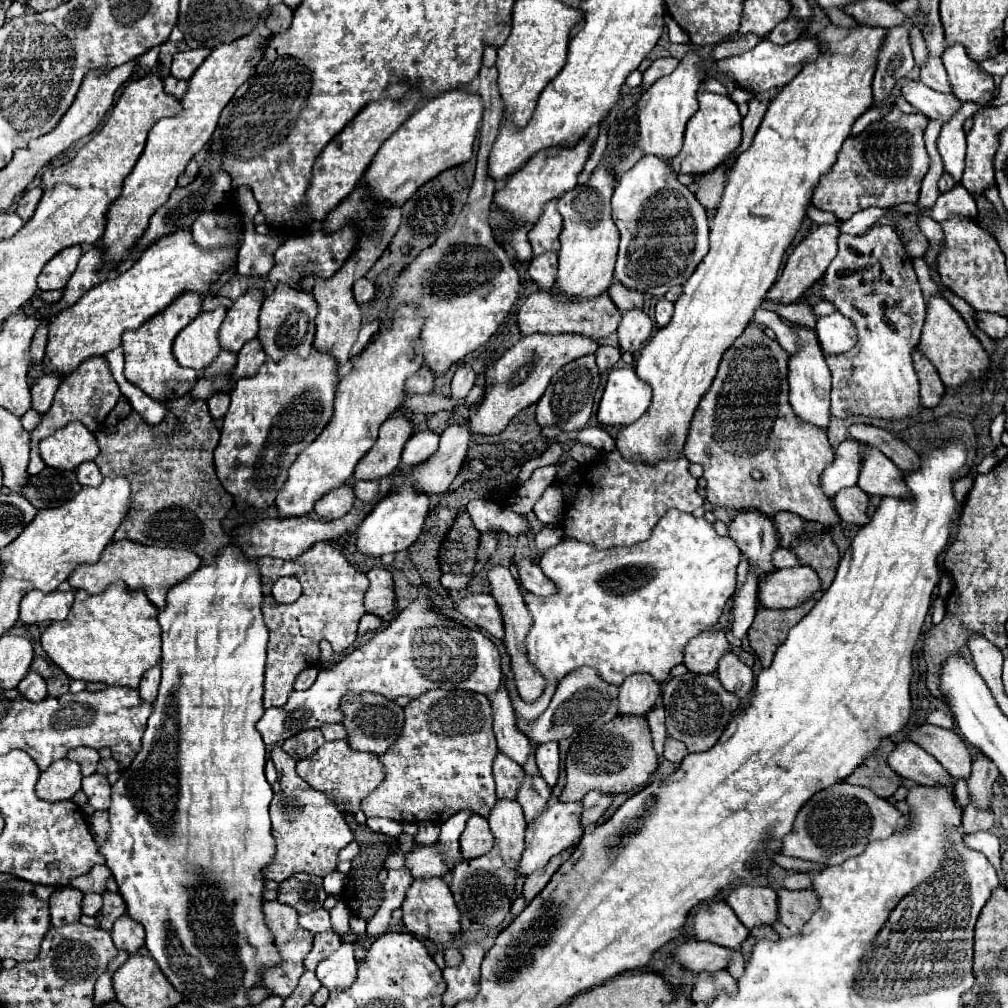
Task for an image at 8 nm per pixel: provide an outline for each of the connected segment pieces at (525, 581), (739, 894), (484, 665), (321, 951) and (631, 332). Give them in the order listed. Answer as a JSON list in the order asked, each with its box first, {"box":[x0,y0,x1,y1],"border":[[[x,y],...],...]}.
[{"box":[518,559,556,597],"border":[[[522,559],[518,565],[518,577],[520,577],[520,585],[534,593],[534,595],[540,595],[540,597],[546,597],[546,595],[552,595],[556,593],[556,587],[554,583],[542,573],[542,569],[532,561],[532,559]]]},{"box":[726,885,776,929],"border":[[[740,885],[728,893],[726,903],[748,929],[776,921],[776,891],[770,887]]]},{"box":[256,595,502,745],"border":[[[420,595],[410,603],[388,629],[378,631],[368,643],[352,651],[340,663],[318,673],[314,685],[306,691],[292,691],[284,707],[270,707],[256,723],[266,745],[290,739],[292,735],[322,727],[322,723],[342,723],[340,699],[348,693],[372,691],[388,699],[400,695],[418,697],[430,689],[468,689],[474,693],[492,693],[502,681],[500,653],[496,645],[478,629],[468,629],[452,619],[434,613],[432,603]]]},{"box":[304,931,342,971],"border":[[[334,931],[314,935],[314,947],[312,947],[312,951],[308,953],[308,957],[306,957],[306,961],[304,961],[304,963],[306,963],[306,969],[314,971],[316,965],[318,965],[322,959],[330,957],[340,945],[342,945],[340,935],[336,935]]]},{"box":[618,309,652,351],"border":[[[630,309],[622,315],[622,323],[618,327],[618,341],[622,351],[640,351],[642,345],[650,339],[652,321],[644,309]]]}]

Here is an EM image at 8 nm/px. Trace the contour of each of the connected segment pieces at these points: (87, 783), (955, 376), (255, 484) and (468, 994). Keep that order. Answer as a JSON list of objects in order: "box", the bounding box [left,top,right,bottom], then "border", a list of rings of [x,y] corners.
[{"box":[82,773,110,811],"border":[[[94,773],[82,779],[82,791],[88,797],[88,805],[92,805],[96,811],[110,807],[110,783],[104,775]]]},{"box":[916,295,990,387],"border":[[[932,295],[928,299],[926,321],[924,321],[922,337],[916,349],[932,361],[932,365],[940,373],[940,379],[946,387],[962,385],[972,373],[986,373],[990,365],[988,353],[984,351],[982,343],[972,335],[962,315],[942,295]]]},{"box":[214,347,342,509],"border":[[[312,347],[308,357],[296,357],[296,353],[288,353],[284,361],[272,361],[268,357],[254,377],[242,377],[236,381],[230,393],[228,413],[224,415],[222,437],[214,451],[214,465],[218,479],[222,481],[224,489],[236,497],[240,509],[266,509],[274,503],[274,497],[284,485],[292,461],[322,433],[322,429],[332,419],[334,395],[340,379],[342,377],[338,373],[338,361],[330,353]]]},{"box":[442,941,486,1007],"border":[[[468,941],[460,947],[460,953],[464,957],[462,963],[442,971],[448,985],[444,993],[444,1005],[448,1007],[454,1007],[464,999],[474,999],[480,985],[480,963],[486,951],[478,941]]]}]

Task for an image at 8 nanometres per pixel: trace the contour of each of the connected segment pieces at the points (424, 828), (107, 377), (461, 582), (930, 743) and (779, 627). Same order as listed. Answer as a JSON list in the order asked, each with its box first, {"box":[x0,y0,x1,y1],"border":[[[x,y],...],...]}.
[{"box":[410,821,440,851],"border":[[[428,821],[418,823],[418,833],[414,837],[414,845],[412,845],[410,851],[418,849],[418,847],[424,847],[424,845],[434,845],[436,839],[438,839],[438,833],[440,833],[440,827],[434,827]]]},{"box":[32,355,122,445],"border":[[[96,355],[96,357],[90,357],[90,359],[82,361],[70,375],[66,375],[62,379],[62,383],[60,383],[60,387],[54,395],[52,407],[48,409],[48,413],[44,413],[40,425],[32,431],[32,445],[38,445],[40,439],[52,435],[56,429],[64,427],[70,421],[80,421],[90,431],[96,431],[104,423],[106,415],[114,409],[120,395],[122,395],[120,387],[112,377],[112,371],[110,371],[110,365],[108,365],[106,357]]]},{"box":[440,575,470,591],"border":[[[442,575],[440,577],[440,583],[444,585],[444,587],[448,587],[448,589],[458,589],[458,591],[462,591],[462,589],[466,589],[468,587],[468,583],[470,583],[470,575]]]},{"box":[908,723,972,779],"border":[[[924,723],[914,727],[908,733],[908,739],[920,745],[926,753],[930,753],[954,779],[970,777],[970,767],[972,767],[970,753],[960,735],[956,735],[954,731]]]},{"box":[748,597,816,667],"border":[[[816,597],[792,609],[758,609],[752,627],[748,629],[748,639],[762,667],[768,667],[772,663],[774,651],[784,641],[790,627],[794,627],[812,609],[814,603]]]}]

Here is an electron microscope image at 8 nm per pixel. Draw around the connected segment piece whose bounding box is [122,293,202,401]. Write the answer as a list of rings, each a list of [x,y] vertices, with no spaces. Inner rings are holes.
[[[184,293],[184,297],[178,297],[174,305],[164,309],[164,313],[148,319],[136,331],[126,331],[122,335],[122,347],[126,357],[124,375],[132,385],[140,387],[152,399],[170,401],[172,397],[184,397],[184,393],[188,393],[198,379],[198,373],[194,369],[184,369],[178,365],[172,353],[172,343],[174,337],[200,313],[200,301],[202,297],[198,293]]]

